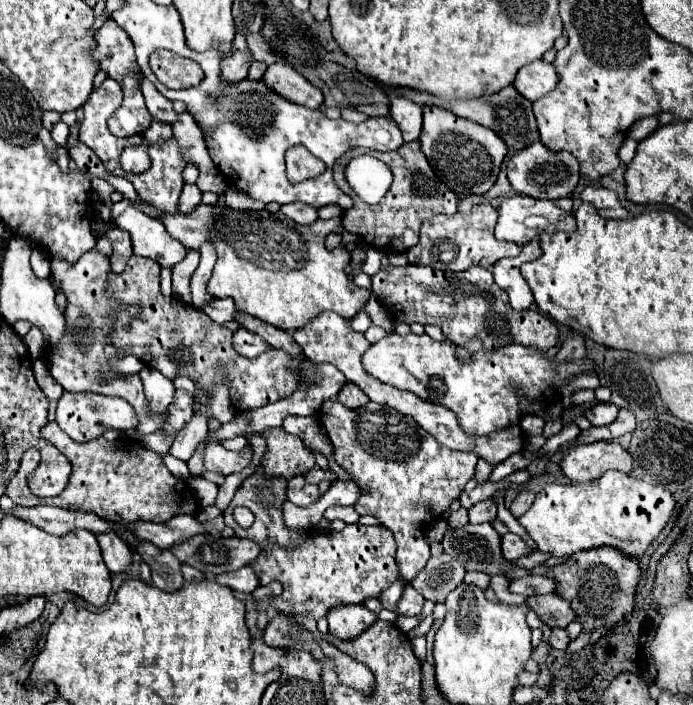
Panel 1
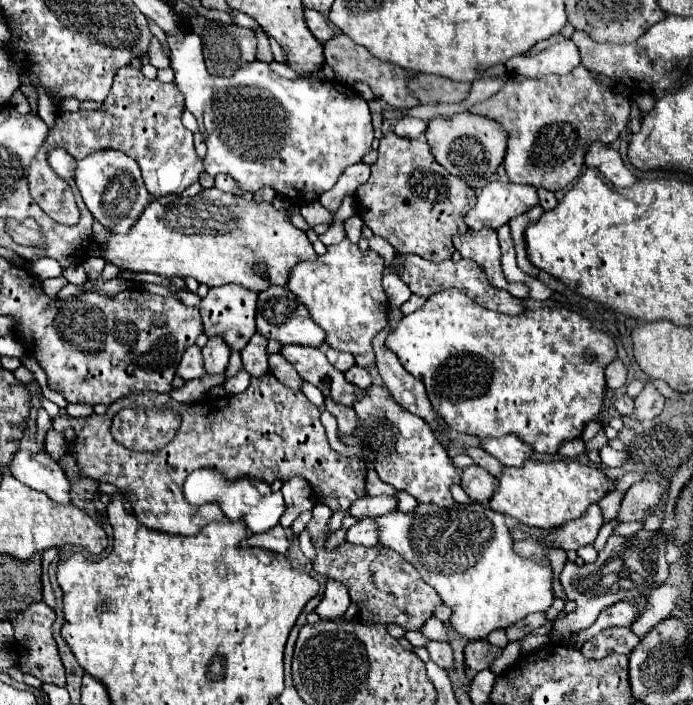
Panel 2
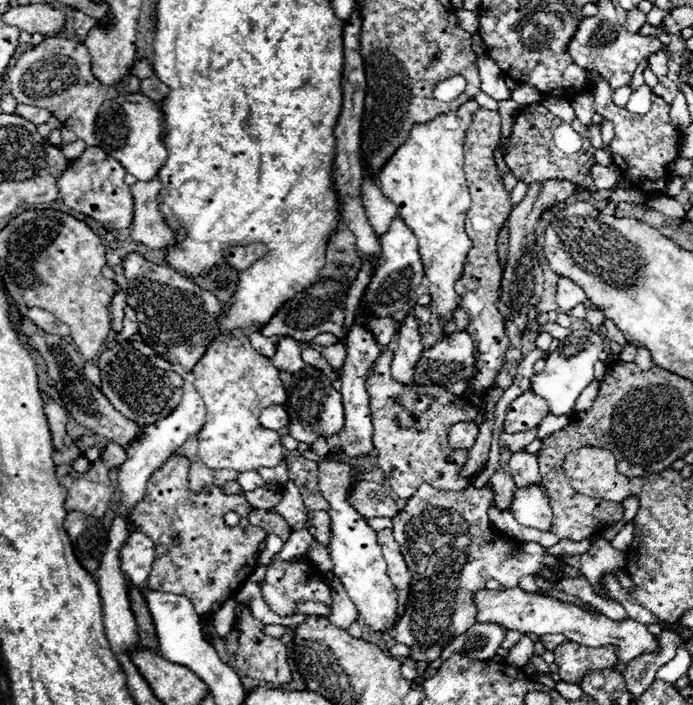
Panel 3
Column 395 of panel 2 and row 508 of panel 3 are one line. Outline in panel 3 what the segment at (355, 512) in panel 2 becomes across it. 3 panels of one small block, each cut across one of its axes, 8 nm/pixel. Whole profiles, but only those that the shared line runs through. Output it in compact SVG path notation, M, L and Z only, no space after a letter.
M502 450L500 454L500 466L498 466L498 472L490 478L490 482L494 484L494 504L500 512L504 510L510 510L512 506L512 498L514 498L514 480L512 480L512 474L510 474L510 468L508 468L508 460L510 460L510 452L508 450Z

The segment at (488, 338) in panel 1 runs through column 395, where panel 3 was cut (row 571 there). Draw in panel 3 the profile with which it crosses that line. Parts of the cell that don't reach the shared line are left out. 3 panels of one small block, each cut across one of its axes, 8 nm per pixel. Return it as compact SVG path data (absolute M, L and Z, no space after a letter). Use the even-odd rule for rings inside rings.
M274 562L266 570L262 598L278 616L288 616L300 600L316 600L328 606L332 604L330 588L324 584L322 574L316 572L316 566L294 562ZM312 576L314 584L310 584Z

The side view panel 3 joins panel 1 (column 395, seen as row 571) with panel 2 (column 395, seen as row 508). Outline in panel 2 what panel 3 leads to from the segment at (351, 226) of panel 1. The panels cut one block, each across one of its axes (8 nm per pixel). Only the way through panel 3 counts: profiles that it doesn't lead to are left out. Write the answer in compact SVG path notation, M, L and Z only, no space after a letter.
M394 132L384 134L380 140L378 162L372 166L368 182L364 182L354 196L356 214L374 236L388 240L396 252L418 254L432 262L444 262L454 254L452 236L468 232L464 216L468 208L476 204L474 190L434 160L424 138L408 140Z

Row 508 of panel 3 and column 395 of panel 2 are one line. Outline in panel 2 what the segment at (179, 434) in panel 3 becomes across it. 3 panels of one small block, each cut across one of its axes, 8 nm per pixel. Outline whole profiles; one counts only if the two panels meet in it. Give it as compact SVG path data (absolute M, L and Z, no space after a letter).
M402 116L394 128L394 132L402 138L418 138L424 134L424 130L426 130L426 122L420 118L410 118L410 116Z

